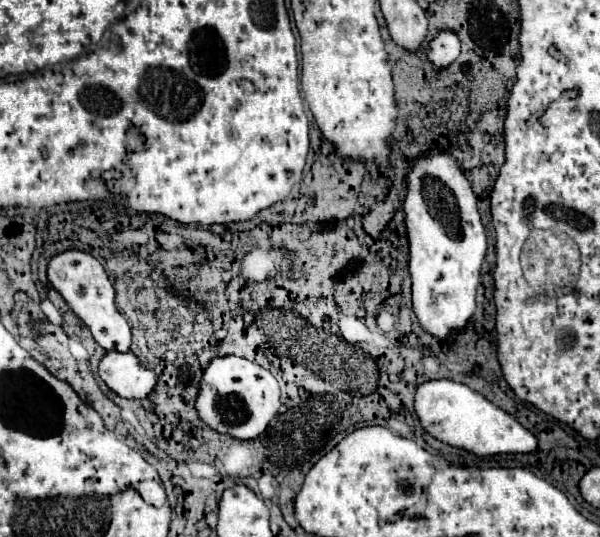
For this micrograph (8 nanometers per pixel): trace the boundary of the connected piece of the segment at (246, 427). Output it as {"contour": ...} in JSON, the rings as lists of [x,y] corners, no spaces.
{"contour":[[[241,356],[213,358],[205,368],[199,386],[201,390],[195,400],[197,416],[215,432],[229,434],[237,440],[257,438],[279,412],[279,384],[275,376],[257,362]]]}

